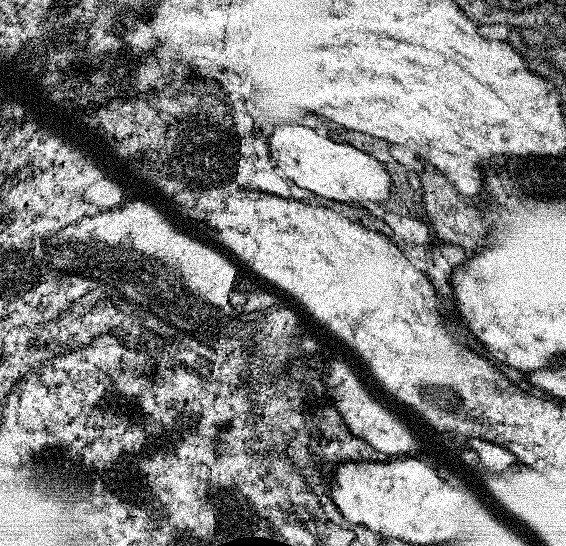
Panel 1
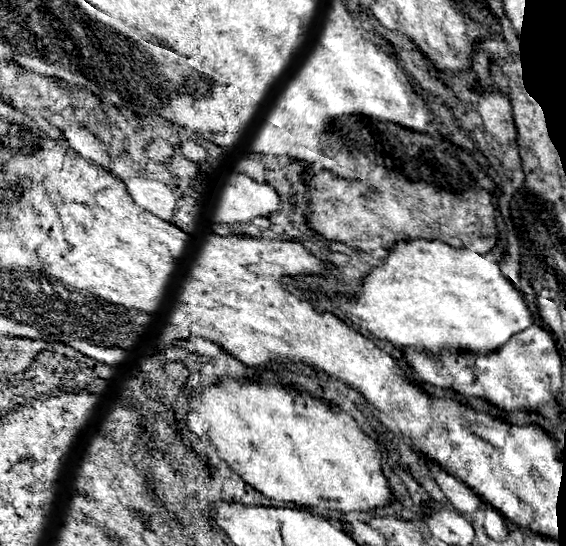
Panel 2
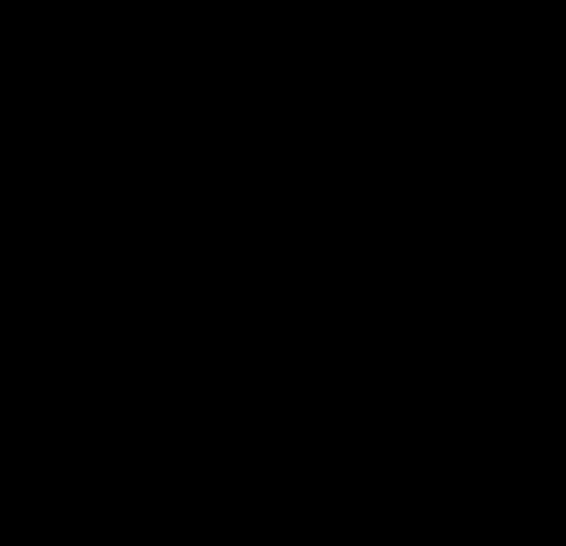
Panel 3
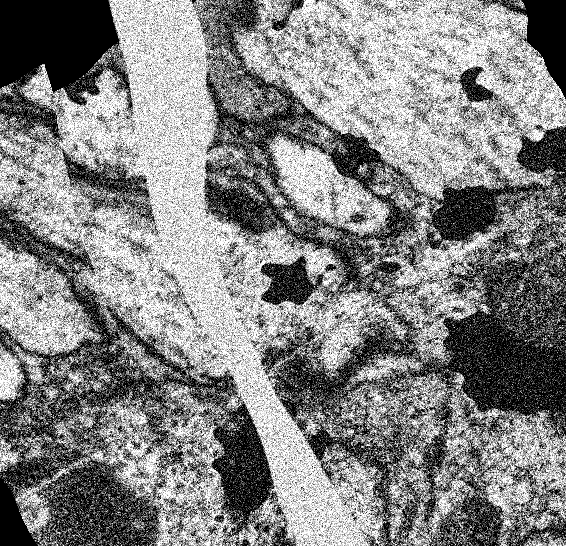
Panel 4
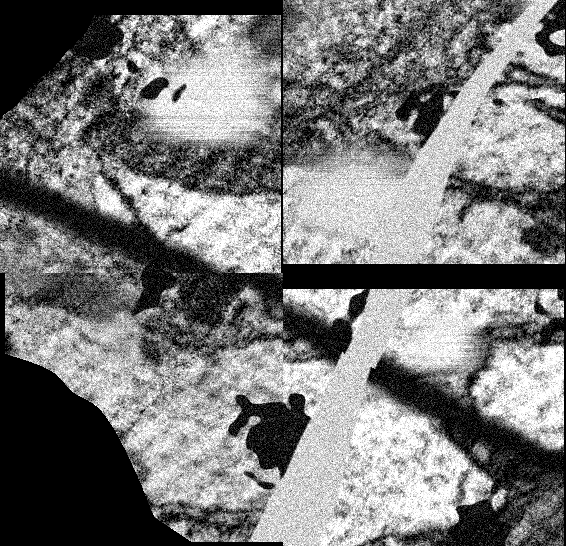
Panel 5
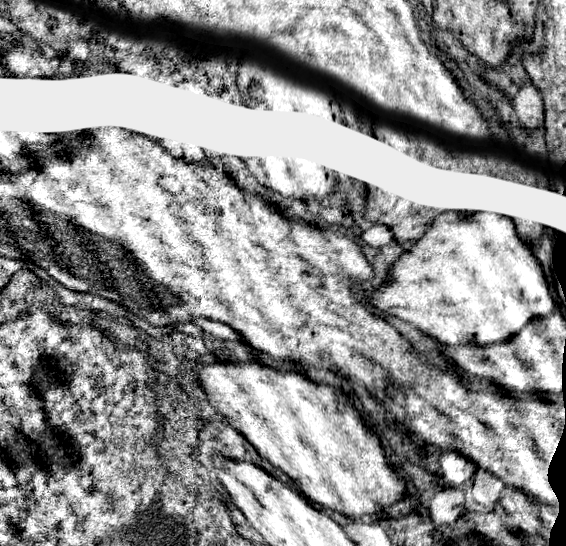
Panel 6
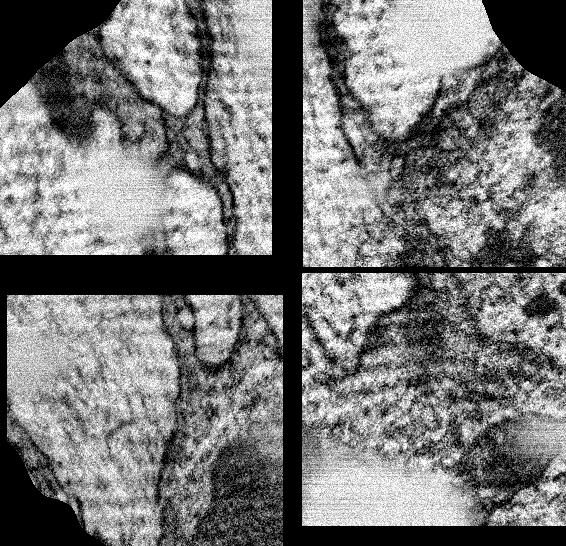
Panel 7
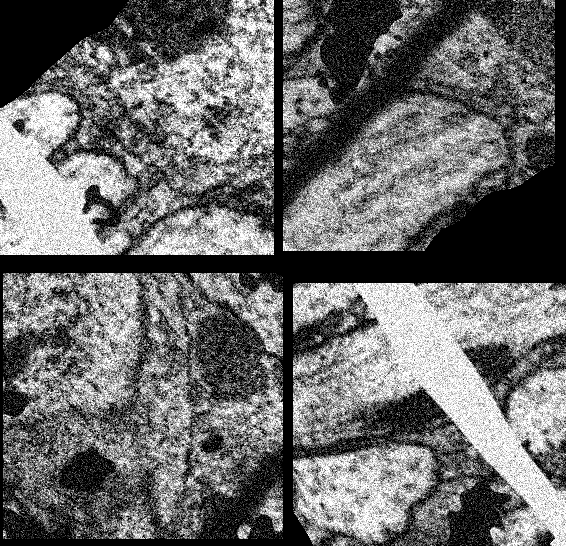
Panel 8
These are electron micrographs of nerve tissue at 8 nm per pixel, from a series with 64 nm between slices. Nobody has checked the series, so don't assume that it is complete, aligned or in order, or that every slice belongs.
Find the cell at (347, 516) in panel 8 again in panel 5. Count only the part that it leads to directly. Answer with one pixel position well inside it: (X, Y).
(539, 399)

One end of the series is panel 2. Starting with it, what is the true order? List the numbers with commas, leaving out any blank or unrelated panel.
2, 6, 5, 1, 7, 4, 8

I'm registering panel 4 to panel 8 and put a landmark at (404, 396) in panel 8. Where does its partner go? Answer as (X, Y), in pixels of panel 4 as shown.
(130, 222)

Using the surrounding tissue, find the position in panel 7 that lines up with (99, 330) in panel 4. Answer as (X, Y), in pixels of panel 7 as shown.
(393, 125)

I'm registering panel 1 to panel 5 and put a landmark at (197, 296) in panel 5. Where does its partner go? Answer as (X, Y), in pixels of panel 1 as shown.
(211, 145)

